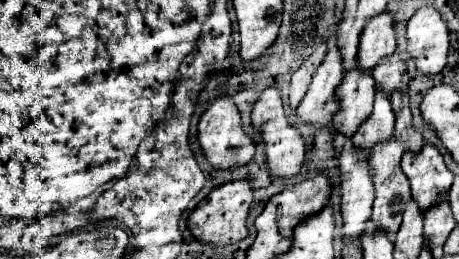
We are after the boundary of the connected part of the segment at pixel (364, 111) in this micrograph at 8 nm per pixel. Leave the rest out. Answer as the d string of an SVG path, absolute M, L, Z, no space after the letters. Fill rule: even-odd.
M352 70L344 74L342 84L336 88L336 98L340 100L338 112L332 118L332 132L348 134L352 138L360 128L360 122L366 122L372 114L374 102L374 78L370 72Z

